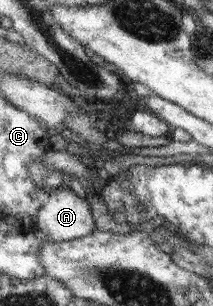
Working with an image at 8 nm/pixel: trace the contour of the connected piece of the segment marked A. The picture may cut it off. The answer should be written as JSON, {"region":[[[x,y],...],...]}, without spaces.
{"region":[[[67,185],[55,189],[50,193],[49,198],[42,209],[38,212],[36,227],[43,229],[52,241],[72,241],[76,238],[84,237],[96,230],[94,219],[92,219],[92,209],[88,201],[82,199],[73,189]]]}

